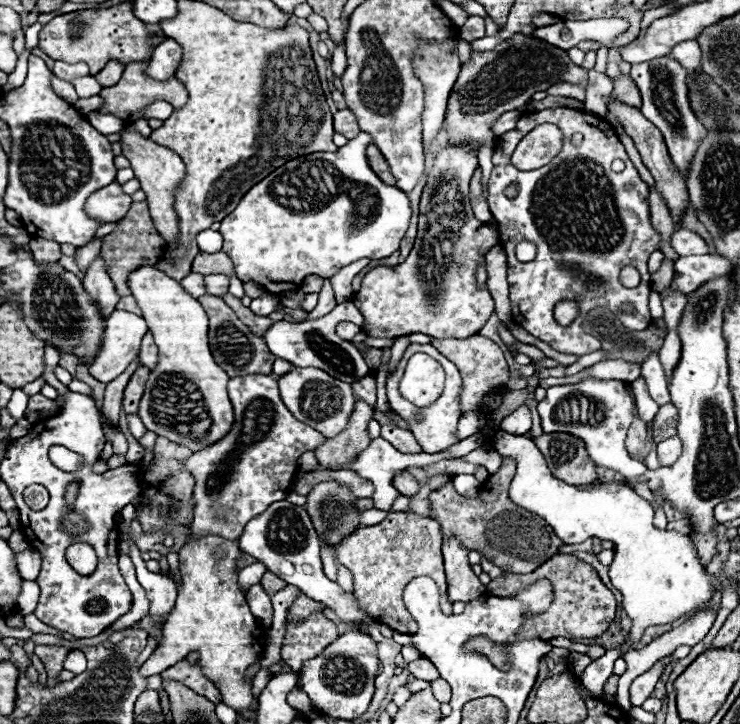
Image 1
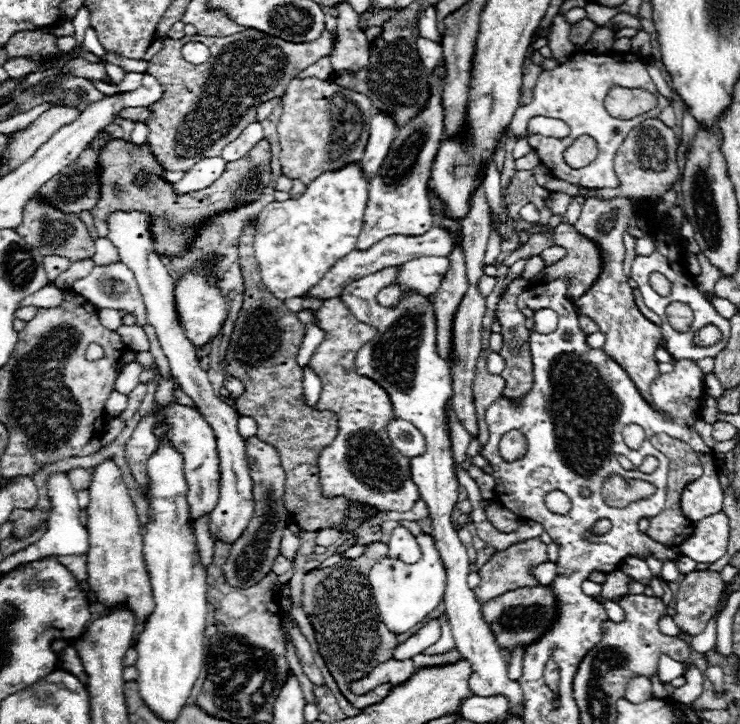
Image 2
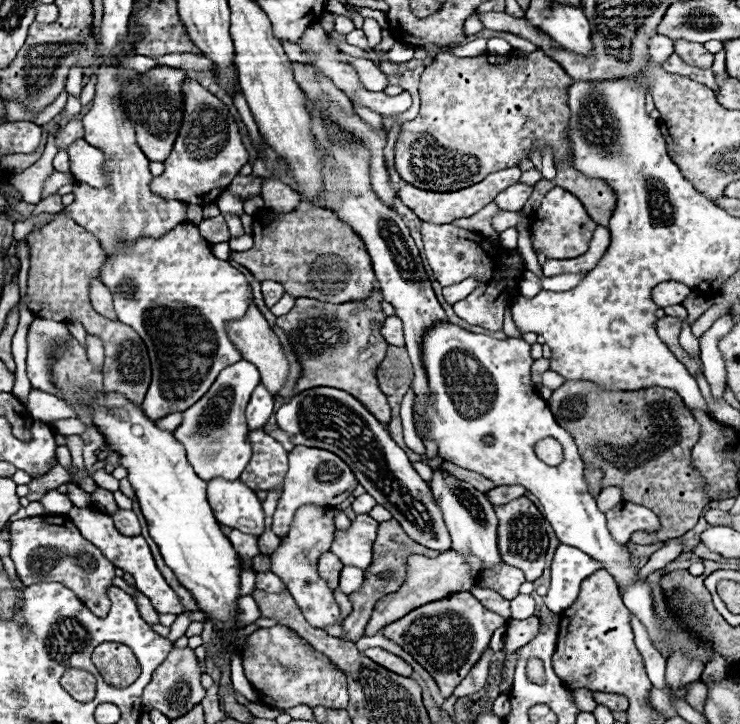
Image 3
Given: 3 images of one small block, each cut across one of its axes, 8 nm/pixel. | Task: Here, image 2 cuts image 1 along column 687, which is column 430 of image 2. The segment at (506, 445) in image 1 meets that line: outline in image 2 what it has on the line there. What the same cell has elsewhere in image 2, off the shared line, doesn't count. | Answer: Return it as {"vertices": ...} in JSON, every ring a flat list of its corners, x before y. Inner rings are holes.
{"vertices":[[420,534,416,538,422,550,422,558,416,564,404,564,402,560,384,558,376,562,368,574,380,618,386,624,386,628,394,634,402,634,412,626,416,626,418,622,422,622,444,598,446,568,440,560,440,552,436,550,434,538,430,534]]}

